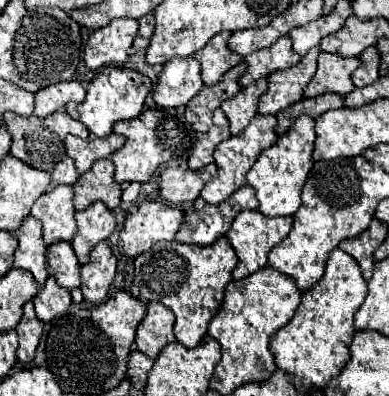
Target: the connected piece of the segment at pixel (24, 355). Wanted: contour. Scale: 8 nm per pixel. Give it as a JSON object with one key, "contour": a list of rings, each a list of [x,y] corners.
{"contour":[[[28,302],[24,306],[24,316],[22,316],[20,324],[16,326],[16,332],[18,332],[18,340],[20,340],[18,360],[28,364],[28,362],[32,362],[36,346],[38,346],[40,336],[42,336],[42,322],[36,318],[32,302]]]}

